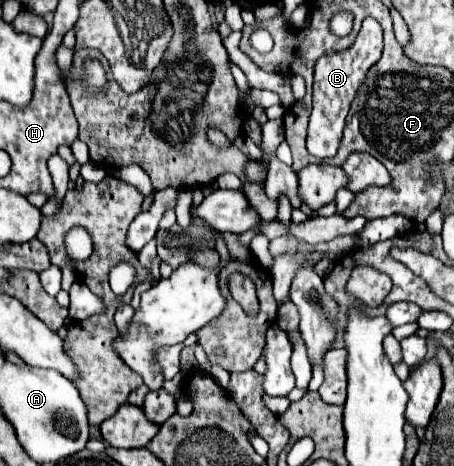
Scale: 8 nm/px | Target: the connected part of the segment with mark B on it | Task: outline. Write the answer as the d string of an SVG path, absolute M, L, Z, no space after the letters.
M364 19L362 29L354 41L354 45L342 53L322 57L316 63L316 73L314 73L314 105L312 105L312 115L310 115L310 125L308 125L308 139L306 147L308 151L318 157L318 159L330 159L336 155L340 139L342 139L342 129L346 123L348 109L364 83L364 77L368 69L380 59L383 50L383 30L378 21L374 19Z

